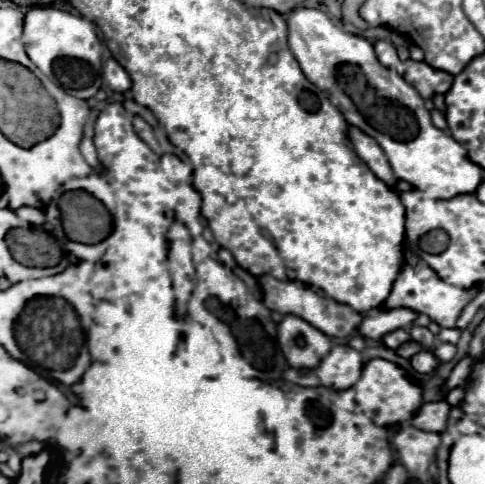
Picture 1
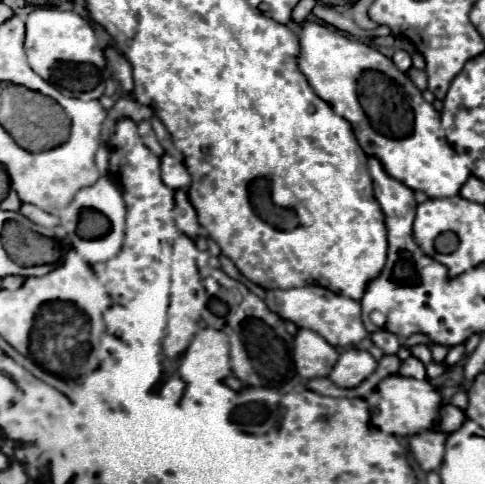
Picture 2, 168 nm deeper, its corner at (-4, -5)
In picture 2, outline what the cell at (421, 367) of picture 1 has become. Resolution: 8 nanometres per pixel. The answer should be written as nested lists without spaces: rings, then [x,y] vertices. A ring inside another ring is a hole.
[[[410,356],[408,360],[402,362],[398,374],[402,374],[402,376],[410,376],[410,378],[418,378],[418,380],[424,380],[424,378],[426,378],[426,366],[424,366],[418,358]]]

